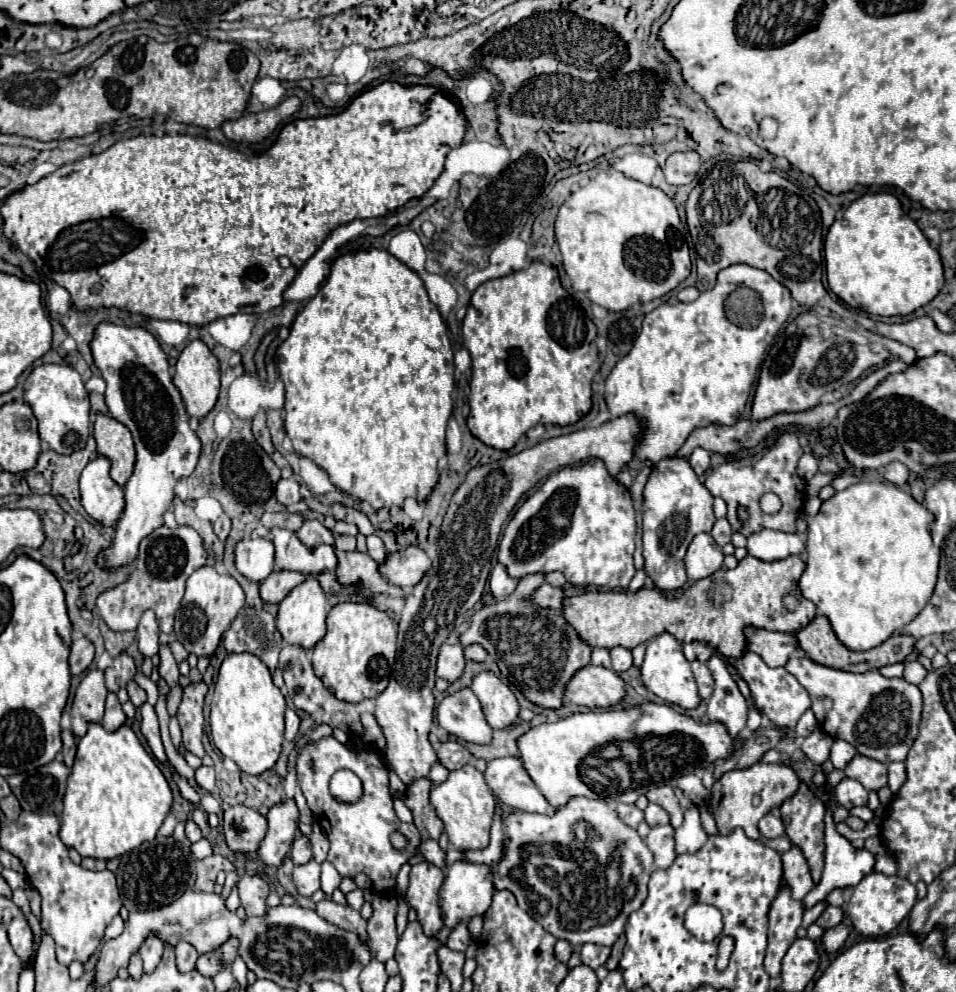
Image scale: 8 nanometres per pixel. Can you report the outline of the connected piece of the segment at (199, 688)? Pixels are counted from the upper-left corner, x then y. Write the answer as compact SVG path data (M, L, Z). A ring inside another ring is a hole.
M197 682L183 688L183 700L177 710L177 720L183 732L183 744L189 752L193 752L199 758L205 756L205 750L201 744L203 724L205 724L205 718L203 718L205 694L207 694L205 682Z

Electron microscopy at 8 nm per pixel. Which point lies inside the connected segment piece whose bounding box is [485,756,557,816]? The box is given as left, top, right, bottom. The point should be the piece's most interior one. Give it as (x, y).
(509, 781)

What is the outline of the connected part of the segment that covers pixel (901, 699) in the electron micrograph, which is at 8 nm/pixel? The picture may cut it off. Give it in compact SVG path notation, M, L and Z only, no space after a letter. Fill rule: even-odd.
M801 650L791 656L785 668L811 694L811 710L829 736L847 740L859 754L879 762L903 762L907 758L907 752L919 734L921 720L921 692L915 684L905 682L903 678L885 678L879 670L855 674L823 666ZM825 700L831 702L829 708L825 708Z

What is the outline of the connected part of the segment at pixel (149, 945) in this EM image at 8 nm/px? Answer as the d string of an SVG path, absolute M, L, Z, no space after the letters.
M151 936L151 938L147 938L147 940L145 940L143 948L139 950L141 960L143 960L143 970L145 970L147 974L151 974L151 972L157 968L157 964L161 962L163 946L165 946L165 944L163 944L157 936Z

